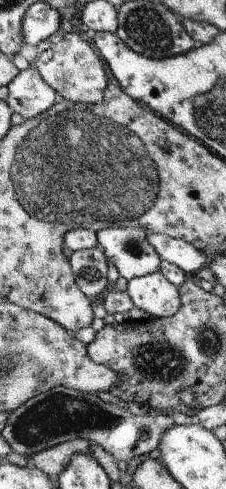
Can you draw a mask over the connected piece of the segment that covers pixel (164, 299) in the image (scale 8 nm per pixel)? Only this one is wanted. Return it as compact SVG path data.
M160 270L128 280L126 291L134 306L148 312L152 318L173 316L181 306L178 287Z

